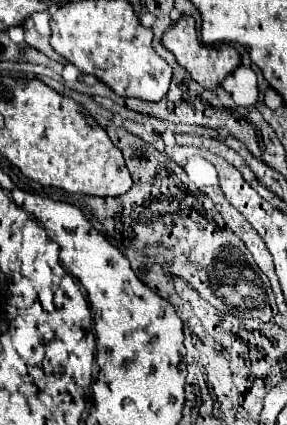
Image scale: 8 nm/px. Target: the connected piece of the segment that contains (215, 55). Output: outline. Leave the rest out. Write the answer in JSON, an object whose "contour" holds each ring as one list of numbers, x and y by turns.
{"contour":[[181,16,175,24,171,24,171,28,163,34,163,46,173,52,173,56,177,58,177,62,187,68,187,72,191,74,191,78,201,84,203,88,207,90,213,90,217,88,223,78,227,78,239,64,241,64,241,58,239,58,239,52,229,46,229,44,221,44,219,48,215,46,203,46,197,38,197,30,195,30,195,20,193,16]]}

